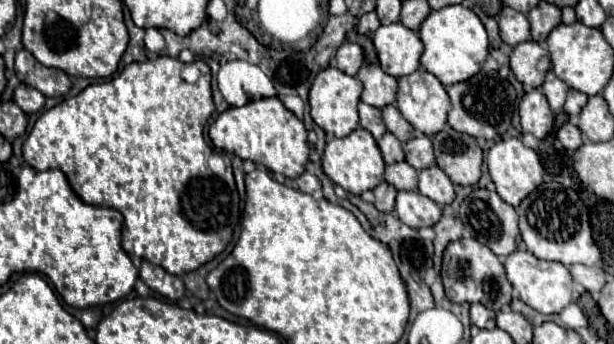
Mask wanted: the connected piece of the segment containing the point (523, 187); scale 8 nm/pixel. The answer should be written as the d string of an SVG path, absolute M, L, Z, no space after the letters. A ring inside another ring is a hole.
M502 138L500 142L496 142L490 152L488 152L488 172L490 172L490 178L492 182L496 184L496 192L498 196L508 202L510 206L518 208L518 204L532 192L536 190L540 184L542 184L542 174L544 174L544 168L538 160L538 154L524 146L518 138Z

